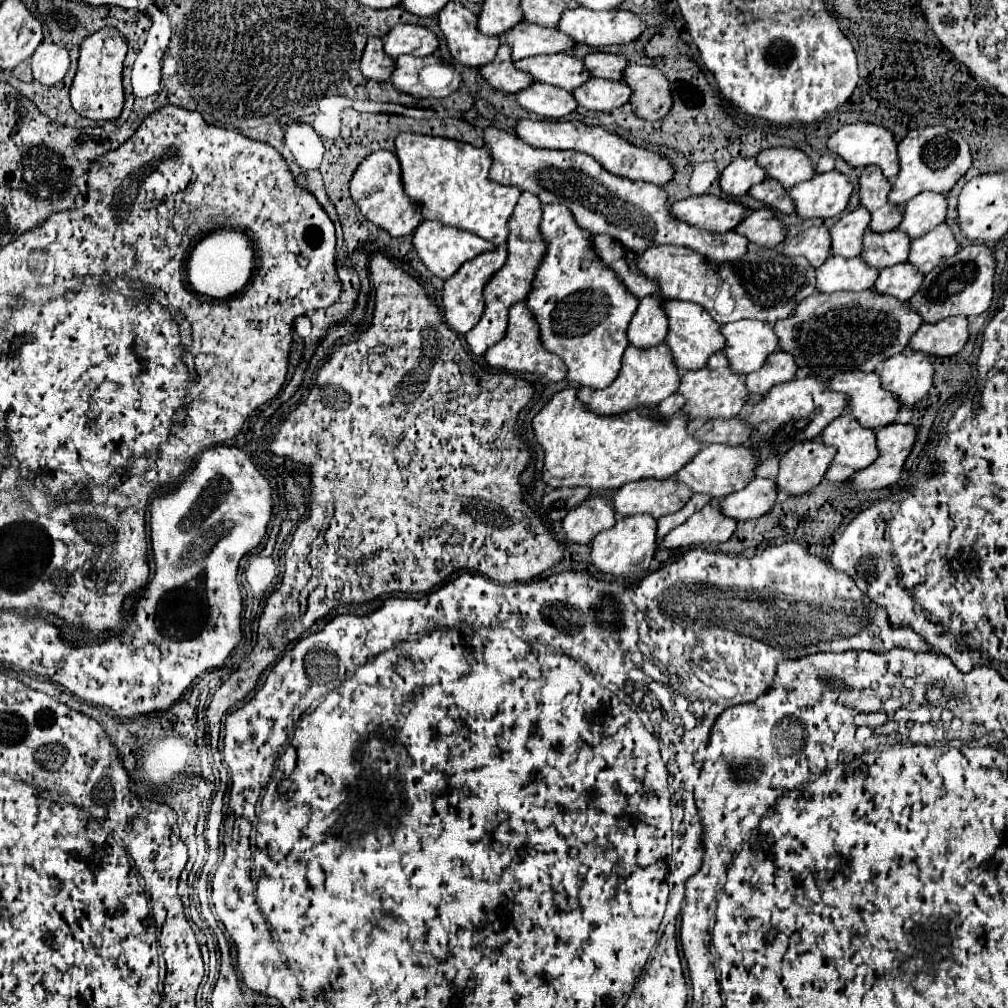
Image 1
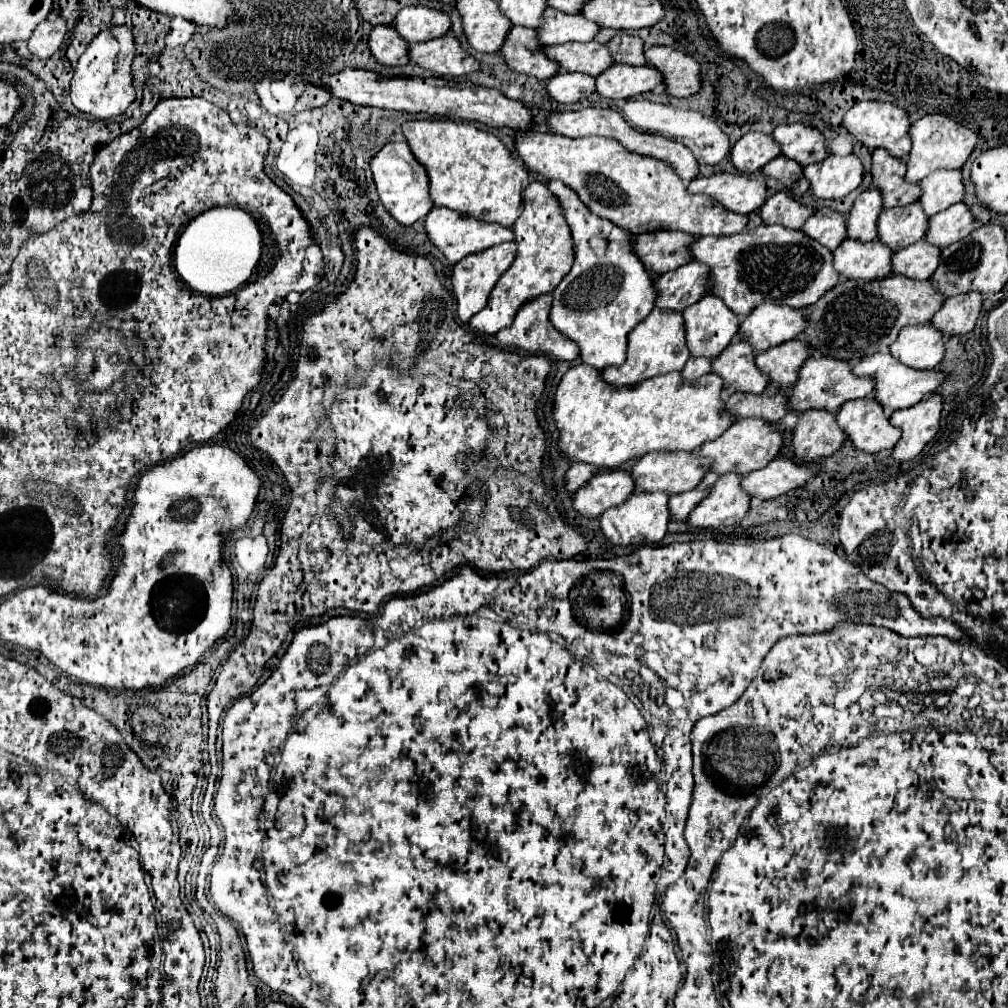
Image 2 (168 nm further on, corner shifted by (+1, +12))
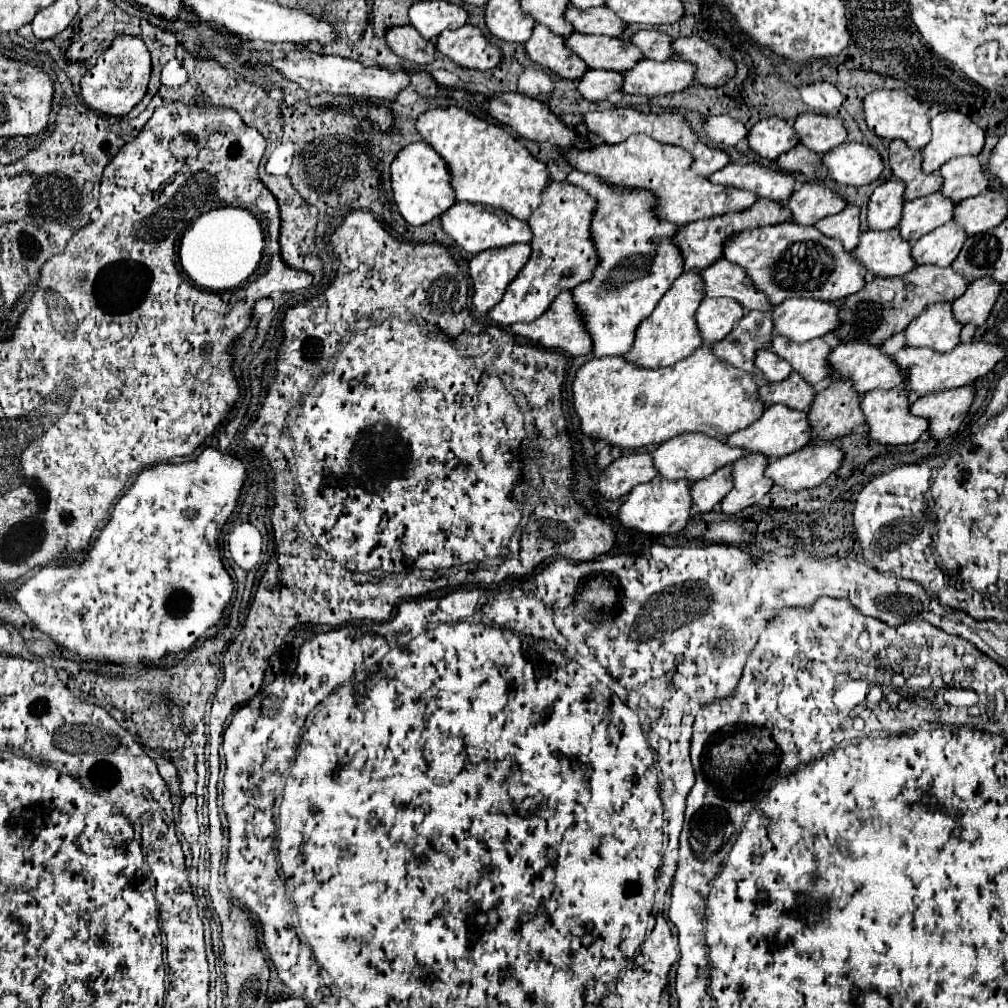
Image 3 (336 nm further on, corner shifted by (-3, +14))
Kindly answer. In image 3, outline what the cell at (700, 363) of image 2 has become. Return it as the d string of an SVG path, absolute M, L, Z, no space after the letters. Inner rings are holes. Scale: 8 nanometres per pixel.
M752 310L746 314L736 328L720 342L716 342L710 350L712 354L722 360L732 364L738 370L744 372L754 372L761 380L765 380L760 370L754 368L754 356L756 350L764 348L772 340L772 320L768 322L768 314Z

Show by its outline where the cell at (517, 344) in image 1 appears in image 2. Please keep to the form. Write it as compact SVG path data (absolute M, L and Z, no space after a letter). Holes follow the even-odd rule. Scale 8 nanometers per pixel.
M544 294L540 298L536 298L534 302L528 302L526 306L522 306L512 322L512 326L500 330L496 334L496 340L502 346L514 346L514 348L522 348L530 354L546 354L550 358L556 360L576 360L578 358L578 346L574 342L570 342L570 338L566 338L564 334L558 334L558 330L550 324L550 308L552 308L552 294Z

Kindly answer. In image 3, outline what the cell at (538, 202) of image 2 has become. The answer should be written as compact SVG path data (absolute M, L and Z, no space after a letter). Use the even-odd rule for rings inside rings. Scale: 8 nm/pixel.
M550 182L542 192L540 206L532 212L528 226L534 234L532 254L526 266L518 272L516 280L506 288L504 298L488 312L488 318L498 326L510 326L514 322L536 320L550 302L562 292L572 290L576 284L588 280L598 262L596 250L590 242L590 218L596 208L596 200L582 188L568 182Z

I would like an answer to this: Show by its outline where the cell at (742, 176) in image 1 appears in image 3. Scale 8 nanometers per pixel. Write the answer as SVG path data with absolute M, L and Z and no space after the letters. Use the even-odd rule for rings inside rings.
M766 118L748 132L748 144L760 158L772 162L780 154L792 150L798 144L798 136L792 128L792 122Z

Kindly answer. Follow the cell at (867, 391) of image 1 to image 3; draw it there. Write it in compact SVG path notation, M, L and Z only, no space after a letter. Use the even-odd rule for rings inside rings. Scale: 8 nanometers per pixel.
M986 342L958 344L952 352L946 352L946 354L930 352L930 348L902 348L892 356L892 360L906 374L904 390L918 398L932 392L944 392L950 388L966 386L972 380L988 374L994 368L994 364L1002 358L1004 358L1004 350L998 348L996 344L986 344Z

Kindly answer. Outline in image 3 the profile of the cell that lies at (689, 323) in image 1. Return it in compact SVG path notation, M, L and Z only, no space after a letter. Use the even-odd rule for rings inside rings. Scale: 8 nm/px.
M704 298L696 310L696 322L704 344L724 340L742 316L742 306L732 298Z

